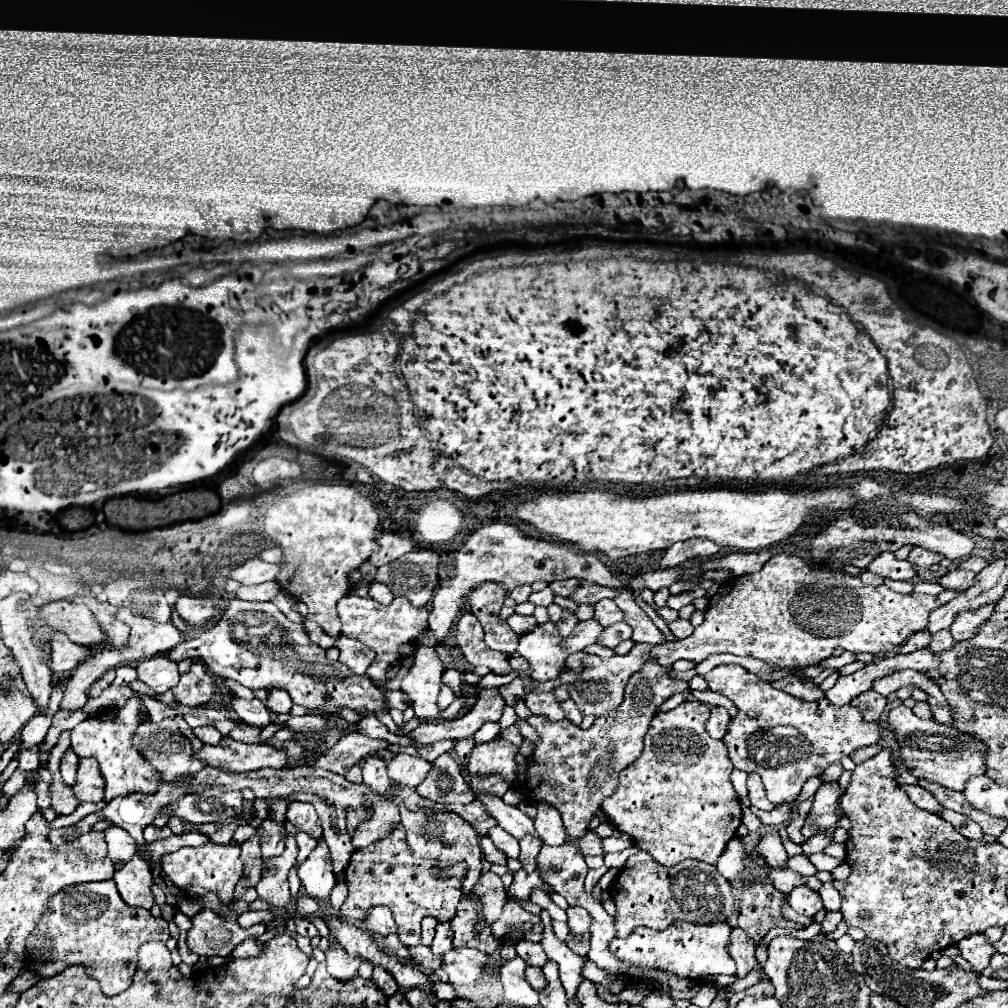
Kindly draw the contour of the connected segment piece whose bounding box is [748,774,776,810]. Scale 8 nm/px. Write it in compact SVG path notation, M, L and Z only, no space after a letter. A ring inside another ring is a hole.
M750 774L748 776L748 798L752 802L752 806L760 808L760 810L774 810L776 806L766 798L766 792L764 792L764 784L760 780L760 776L756 774Z

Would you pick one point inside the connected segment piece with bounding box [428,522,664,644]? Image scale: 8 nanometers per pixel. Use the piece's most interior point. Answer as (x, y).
(497, 552)

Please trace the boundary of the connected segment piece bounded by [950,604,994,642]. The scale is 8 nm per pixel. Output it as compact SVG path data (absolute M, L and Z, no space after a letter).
M994 604L984 606L984 608L978 608L978 610L974 610L974 612L965 611L962 612L960 616L956 616L954 624L950 626L952 638L954 638L956 642L972 638L977 632L978 626L980 626L984 620L988 620L988 616L990 616L990 612L992 612L992 606L994 606Z

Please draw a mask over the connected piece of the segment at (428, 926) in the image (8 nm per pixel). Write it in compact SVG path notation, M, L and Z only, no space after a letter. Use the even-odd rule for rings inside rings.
M424 918L424 920L422 920L422 944L424 944L424 946L430 946L430 944L432 944L436 924L438 924L436 918Z

